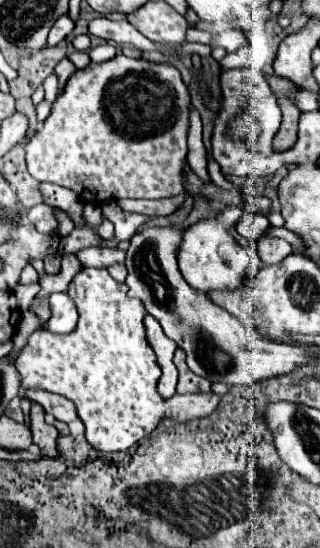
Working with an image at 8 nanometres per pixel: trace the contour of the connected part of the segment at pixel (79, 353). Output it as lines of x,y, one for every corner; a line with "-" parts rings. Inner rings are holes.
80,269
66,295
76,303
78,325
74,331
56,335
38,329
16,357
22,389
42,389
64,395
76,403
78,417
86,425
86,439
100,451
126,451
138,443
162,417
188,421
210,415
218,405
216,393
190,393
162,399
156,391
162,375
156,355
146,341
146,309
126,295
126,283
118,283
106,269

